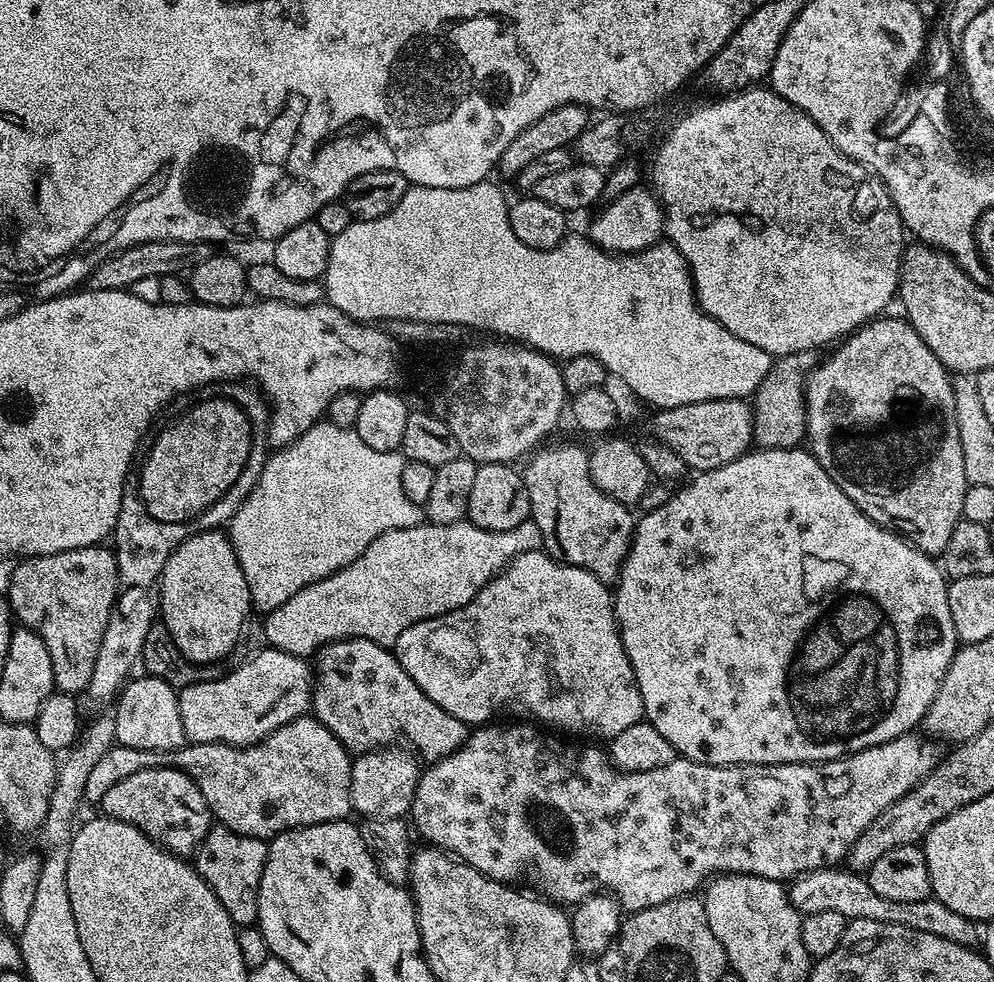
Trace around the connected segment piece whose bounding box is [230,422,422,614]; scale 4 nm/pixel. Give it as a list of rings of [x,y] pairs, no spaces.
[[[318,422],[314,426],[310,426],[310,430],[306,430],[306,434],[299,436],[292,444],[275,449],[269,455],[266,466],[262,470],[262,478],[258,478],[258,486],[254,486],[254,490],[246,498],[246,502],[242,502],[242,506],[232,515],[230,521],[232,548],[236,552],[238,562],[242,566],[242,574],[248,583],[253,609],[257,613],[260,611],[260,614],[273,612],[275,608],[282,606],[282,602],[286,602],[286,598],[298,594],[298,590],[302,590],[306,585],[318,582],[322,578],[350,566],[350,562],[357,560],[366,550],[366,546],[370,546],[370,542],[374,542],[374,538],[378,538],[378,534],[386,534],[386,530],[413,528],[415,524],[421,523],[421,505],[410,502],[410,498],[406,498],[406,490],[402,490],[402,470],[405,463],[406,461],[399,451],[370,450],[370,446],[366,446],[366,442],[362,442],[362,438],[358,438],[355,430],[334,426],[327,422]]]

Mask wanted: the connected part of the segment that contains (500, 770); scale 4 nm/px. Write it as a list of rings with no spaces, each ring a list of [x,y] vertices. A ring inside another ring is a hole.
[[[528,722],[496,723],[477,727],[458,751],[446,758],[429,763],[425,767],[428,769],[425,772],[423,769],[419,773],[414,802],[410,809],[410,817],[412,816],[413,822],[416,823],[417,830],[428,839],[425,841],[429,845],[439,846],[443,851],[455,856],[457,860],[463,860],[471,868],[486,874],[492,880],[511,881],[512,872],[520,872],[524,867],[528,867],[532,871],[533,878],[540,880],[540,888],[544,891],[541,893],[557,905],[575,906],[588,896],[597,895],[601,890],[609,890],[619,900],[621,909],[628,914],[646,910],[650,906],[658,906],[662,902],[679,896],[695,893],[713,874],[745,872],[751,876],[788,882],[797,876],[804,875],[805,872],[839,865],[847,857],[858,834],[862,834],[862,830],[866,830],[866,826],[870,826],[870,822],[874,822],[874,818],[878,818],[882,810],[886,810],[895,800],[905,796],[920,781],[926,779],[938,763],[935,746],[919,740],[916,734],[909,734],[899,736],[897,740],[890,740],[886,744],[864,748],[861,752],[853,752],[850,756],[831,762],[699,764],[693,760],[677,758],[671,760],[666,766],[654,770],[621,772],[610,763],[603,747],[575,748],[572,744],[563,744],[562,741],[539,732],[539,730],[544,730]]]

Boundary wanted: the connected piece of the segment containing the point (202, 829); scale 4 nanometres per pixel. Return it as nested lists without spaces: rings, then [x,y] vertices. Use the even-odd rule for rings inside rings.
[[[177,767],[138,770],[138,774],[130,774],[130,778],[122,778],[122,782],[114,782],[114,787],[105,794],[98,808],[111,820],[133,824],[138,830],[142,830],[142,834],[156,841],[160,847],[168,849],[181,858],[191,857],[195,853],[202,838],[214,824],[212,811],[208,808],[206,798],[202,798],[202,790],[198,790],[198,786],[188,777],[187,772]]]

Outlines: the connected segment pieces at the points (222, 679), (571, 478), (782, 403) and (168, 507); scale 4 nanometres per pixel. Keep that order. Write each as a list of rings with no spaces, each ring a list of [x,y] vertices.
[[[264,646],[253,660],[238,665],[233,672],[179,689],[184,739],[189,744],[257,744],[286,722],[305,715],[312,707],[313,691],[314,672],[305,657]]]
[[[576,444],[543,448],[531,453],[528,469],[522,472],[532,507],[530,519],[542,534],[543,551],[557,562],[585,568],[602,581],[615,581],[632,542],[634,516],[628,513],[629,505],[618,503],[594,486],[585,449]]]
[[[815,351],[795,352],[779,357],[762,378],[751,397],[752,421],[756,427],[754,440],[761,449],[794,448],[805,439],[808,412],[804,409],[804,385],[809,372],[816,367]]]
[[[228,397],[208,398],[182,413],[176,422],[155,435],[155,444],[143,459],[143,466],[138,472],[140,499],[152,518],[158,522],[190,520],[217,501],[234,484],[246,464],[246,458],[252,452],[254,437],[251,420],[236,420],[236,414],[230,410],[244,413],[240,405]]]

